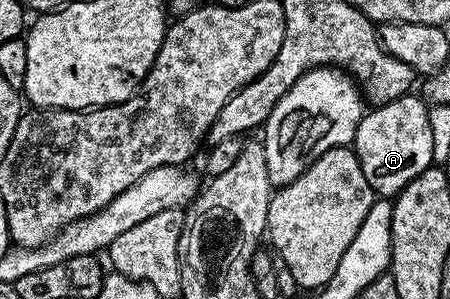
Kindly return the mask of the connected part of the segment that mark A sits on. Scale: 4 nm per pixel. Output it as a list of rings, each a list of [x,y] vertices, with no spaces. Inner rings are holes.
[[[409,94],[365,111],[360,119],[354,151],[377,197],[395,198],[422,170],[433,167],[434,134],[430,134],[428,109],[419,95]]]

